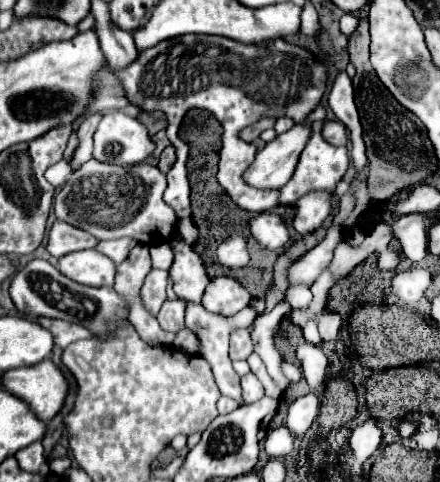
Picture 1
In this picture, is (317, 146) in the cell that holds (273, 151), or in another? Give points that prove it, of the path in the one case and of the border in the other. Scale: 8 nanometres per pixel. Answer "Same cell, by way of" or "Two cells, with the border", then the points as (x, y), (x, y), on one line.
Two cells, with the border (279, 191), (286, 186), (296, 171), (300, 154), (310, 139), (311, 125)

